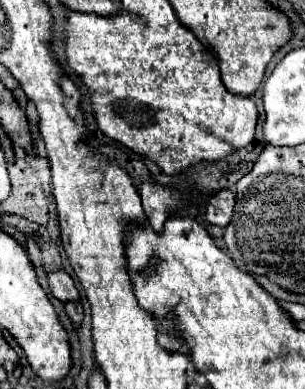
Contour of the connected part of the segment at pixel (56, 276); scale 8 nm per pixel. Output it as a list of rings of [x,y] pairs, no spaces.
[[[56,269],[56,271],[48,271],[48,287],[50,287],[50,293],[60,299],[60,301],[76,301],[80,299],[76,287],[74,287],[74,281],[72,277],[64,271],[64,269]]]

